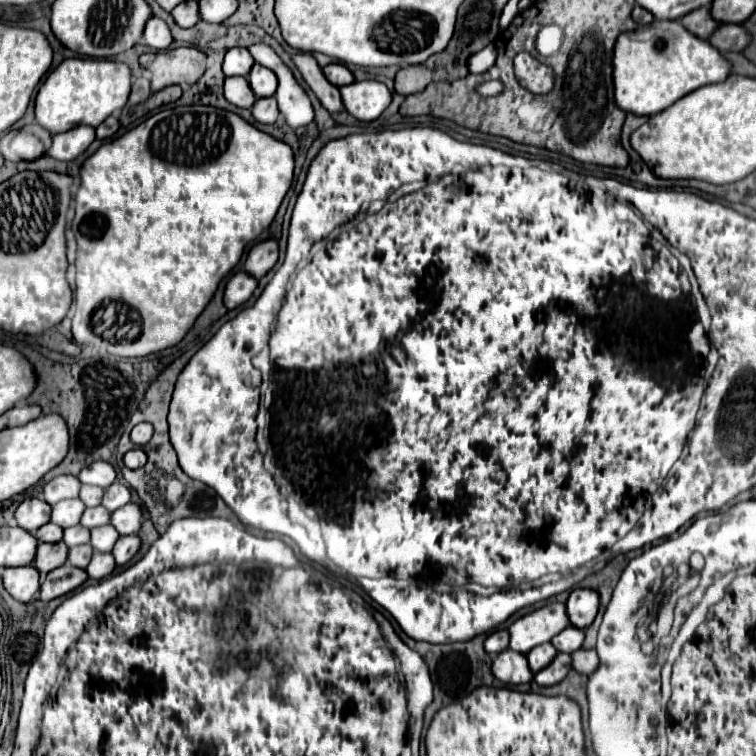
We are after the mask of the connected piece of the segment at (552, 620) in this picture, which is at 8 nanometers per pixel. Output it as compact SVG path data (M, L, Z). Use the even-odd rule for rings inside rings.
M550 603L542 609L536 609L520 619L516 619L510 627L510 649L526 655L532 647L548 643L552 635L560 633L568 627L566 607L562 603Z

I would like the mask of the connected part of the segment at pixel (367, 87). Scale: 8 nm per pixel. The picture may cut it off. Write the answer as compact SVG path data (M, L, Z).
M354 81L340 89L344 109L358 121L374 121L390 105L392 93L380 81Z

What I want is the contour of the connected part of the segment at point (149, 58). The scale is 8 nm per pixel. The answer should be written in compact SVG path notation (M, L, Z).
M178 47L162 53L144 53L140 57L140 65L152 71L152 93L168 87L168 85L180 85L180 83L196 83L202 77L202 61L206 69L206 55L198 51L196 47Z

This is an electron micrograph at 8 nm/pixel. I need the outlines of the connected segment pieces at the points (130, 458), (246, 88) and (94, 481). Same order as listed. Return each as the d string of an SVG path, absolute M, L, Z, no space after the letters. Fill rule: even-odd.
M132 449L124 455L124 465L128 469L140 469L140 467L146 465L146 455L140 449Z
M228 77L224 83L224 97L236 105L236 107L246 107L250 109L254 105L254 93L250 91L250 85L244 77Z
M98 461L98 463L92 463L90 467L82 469L80 475L78 475L78 479L80 479L84 485L96 485L96 487L106 489L106 487L110 487L110 485L114 483L116 473L114 473L114 467L112 467L110 463Z

